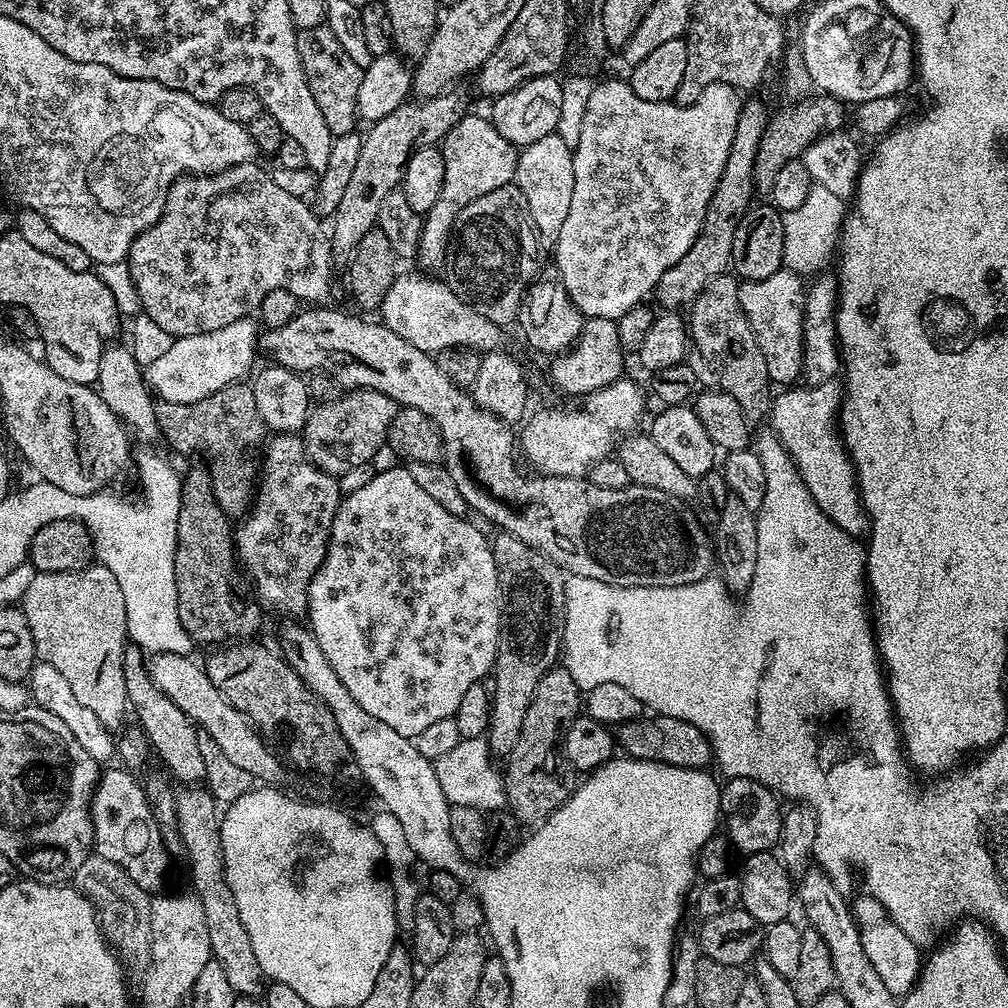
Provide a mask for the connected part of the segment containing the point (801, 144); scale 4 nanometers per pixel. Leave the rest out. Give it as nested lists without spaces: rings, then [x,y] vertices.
[[[826,93],[811,95],[807,100],[795,101],[782,109],[769,121],[759,143],[758,154],[755,156],[755,193],[762,198],[769,197],[777,178],[777,170],[793,159],[801,157],[805,149],[813,141],[828,132],[839,131],[845,124],[845,103],[835,96]]]

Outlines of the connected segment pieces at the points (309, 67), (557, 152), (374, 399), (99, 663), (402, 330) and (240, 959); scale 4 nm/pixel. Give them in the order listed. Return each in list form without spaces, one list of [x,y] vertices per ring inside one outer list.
[[[327,23],[322,26],[314,26],[314,30],[297,31],[296,41],[298,42],[298,58],[302,58],[302,70],[306,74],[310,94],[314,94],[314,102],[318,102],[318,110],[322,110],[322,119],[326,121],[326,126],[330,126],[333,137],[356,132],[360,110],[358,106],[358,90],[362,86],[364,69],[358,66],[358,62],[354,62],[354,58],[350,58],[350,54],[346,54],[346,50],[342,47],[342,42],[338,42],[338,37],[334,34],[334,30],[330,30]]]
[[[542,134],[538,142],[530,142],[519,149],[514,182],[518,190],[526,194],[532,225],[541,237],[555,238],[562,230],[562,222],[566,222],[566,214],[570,214],[570,198],[574,198],[573,151],[555,134]]]
[[[347,391],[344,397],[320,407],[317,405],[309,413],[302,433],[304,452],[316,468],[335,476],[369,463],[380,446],[387,443],[389,426],[397,411],[394,401],[380,391]]]
[[[93,562],[82,570],[36,572],[33,577],[24,588],[22,607],[26,622],[30,622],[37,657],[54,666],[66,678],[75,698],[98,718],[104,728],[119,729],[125,723],[124,711],[127,713],[130,705],[124,677],[124,650],[128,640],[126,598],[122,598],[118,578],[114,578],[114,574],[99,562]]]
[[[397,275],[378,312],[384,315],[384,327],[394,330],[398,338],[406,338],[410,346],[418,346],[418,350],[429,354],[449,350],[485,354],[501,347],[501,325],[490,322],[490,318],[482,318],[474,306],[462,302],[462,298],[458,298],[458,294],[454,294],[454,290],[450,290],[440,278],[427,280],[424,276]]]
[[[184,786],[174,796],[174,829],[184,843],[184,852],[192,865],[188,876],[192,879],[191,891],[206,914],[206,934],[210,934],[212,959],[220,964],[227,982],[236,994],[244,998],[256,998],[263,993],[265,974],[254,958],[254,948],[250,946],[250,936],[238,918],[238,908],[234,906],[234,896],[226,886],[224,859],[220,849],[220,816],[218,805],[212,793],[204,786]]]

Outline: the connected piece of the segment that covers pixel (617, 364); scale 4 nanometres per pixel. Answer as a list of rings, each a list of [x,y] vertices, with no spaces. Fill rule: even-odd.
[[[593,316],[585,319],[584,329],[574,347],[551,361],[552,380],[562,391],[584,398],[621,379],[625,375],[624,359],[626,353],[618,338],[616,321]]]

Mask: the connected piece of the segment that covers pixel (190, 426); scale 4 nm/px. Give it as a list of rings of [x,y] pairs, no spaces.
[[[237,382],[198,402],[179,404],[157,399],[155,405],[160,435],[172,443],[174,451],[204,452],[218,506],[222,506],[229,518],[247,516],[254,499],[254,476],[240,471],[244,468],[244,455],[266,436],[264,423],[258,414],[258,402],[254,400],[251,387],[247,383]]]

